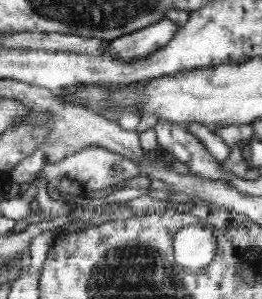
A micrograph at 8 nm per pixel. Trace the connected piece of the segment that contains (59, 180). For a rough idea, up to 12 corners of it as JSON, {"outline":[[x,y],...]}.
{"outline":[[88,146],[37,178],[76,196],[141,176],[140,166]]}

